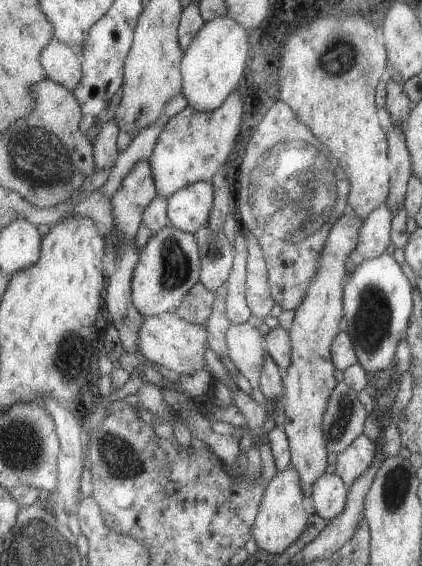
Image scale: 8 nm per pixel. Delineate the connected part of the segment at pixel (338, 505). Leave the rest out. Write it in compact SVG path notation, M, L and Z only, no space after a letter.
M336 473L326 474L314 485L311 495L311 510L323 519L332 522L341 516L348 502L349 489Z

